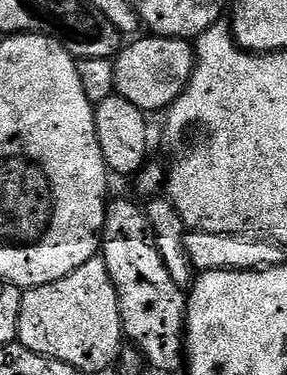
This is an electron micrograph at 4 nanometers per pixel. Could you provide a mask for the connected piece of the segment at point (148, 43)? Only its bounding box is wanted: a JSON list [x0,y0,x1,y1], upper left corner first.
[113,34,195,114]

